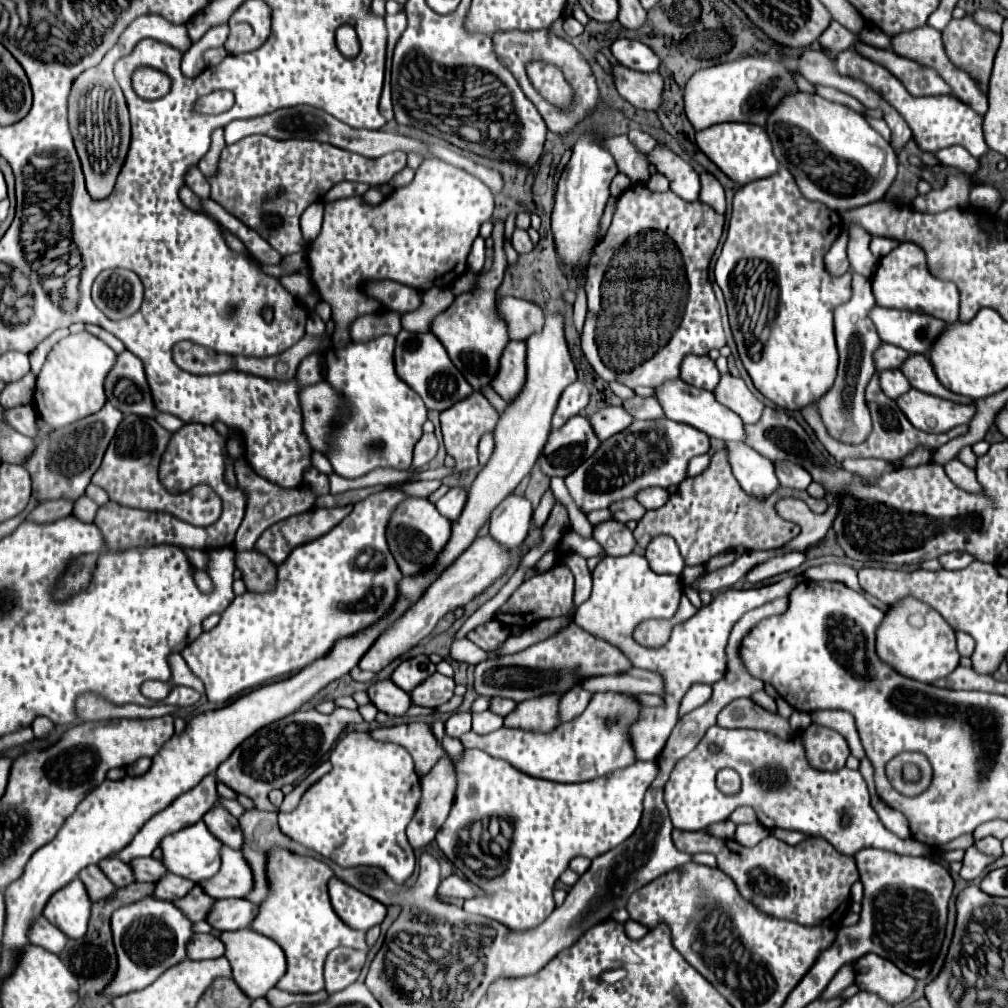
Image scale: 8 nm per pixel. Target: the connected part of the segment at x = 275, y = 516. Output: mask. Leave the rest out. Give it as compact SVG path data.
M245 458L235 460L235 476L237 476L237 484L241 488L241 492L247 498L247 506L245 506L245 518L237 530L235 536L235 550L251 550L253 544L257 542L257 538L263 534L263 530L267 530L269 526L273 526L279 520L285 520L293 514L301 514L305 510L313 508L313 500L315 496L307 492L307 488L295 488L295 490L281 490L279 486L263 480L261 476L257 476L251 466L247 464Z

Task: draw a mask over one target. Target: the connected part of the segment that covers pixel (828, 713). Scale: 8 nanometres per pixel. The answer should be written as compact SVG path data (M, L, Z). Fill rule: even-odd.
M817 710L811 714L811 718L815 724L839 730L851 748L851 755L858 759L866 756L865 750L861 746L861 740L859 740L859 734L855 730L853 716L849 712L845 712L845 710Z

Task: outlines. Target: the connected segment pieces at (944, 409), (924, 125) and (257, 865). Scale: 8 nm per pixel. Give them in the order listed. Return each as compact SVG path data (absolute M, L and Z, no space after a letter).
M911 388L895 400L909 422L923 432L947 432L959 424L969 424L975 414L975 406L953 404L951 400L931 396Z
M849 48L847 52L841 52L835 56L835 66L841 70L841 74L849 74L851 78L857 78L861 82L865 82L871 90L877 90L877 94L881 94L881 98L885 98L909 124L909 128L913 130L913 138L919 146L919 150L923 152L937 152L941 148L959 144L963 146L971 156L981 158L983 154L987 154L987 144L983 138L983 116L975 114L967 104L963 104L961 100L957 100L955 96L923 96L923 98L915 98L911 96L905 86L885 68L881 68L879 64L863 58L859 52L855 52L853 48Z
M245 810L239 818L241 832L245 834L245 846L241 846L241 854L245 854L245 862L249 862L249 868L257 878L261 878L261 894L249 892L245 900L249 902L263 902L267 894L267 876L265 876L265 854L271 846L283 846L297 854L309 854L309 850L297 842L293 842L289 836L281 834L277 824L277 812L263 812L263 810Z

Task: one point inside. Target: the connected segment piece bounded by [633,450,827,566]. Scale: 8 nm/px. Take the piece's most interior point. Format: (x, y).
(706, 515)

